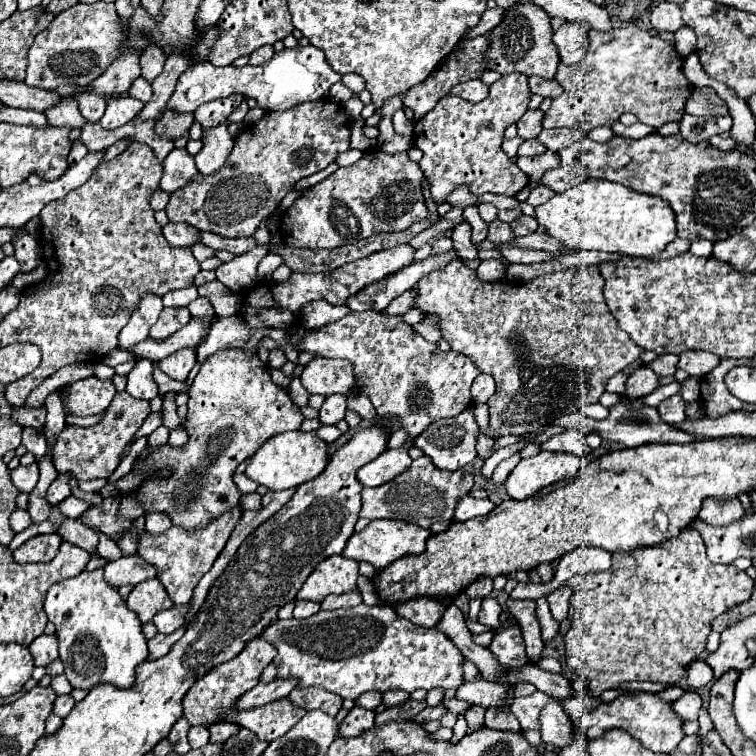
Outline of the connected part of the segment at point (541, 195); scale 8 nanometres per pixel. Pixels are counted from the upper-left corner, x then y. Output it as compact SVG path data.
M537 185L533 191L531 191L531 195L529 195L529 199L527 199L527 203L531 203L533 207L537 207L537 205L541 205L541 203L545 203L545 201L549 201L551 197L555 195L555 191L553 189L549 189L547 185Z

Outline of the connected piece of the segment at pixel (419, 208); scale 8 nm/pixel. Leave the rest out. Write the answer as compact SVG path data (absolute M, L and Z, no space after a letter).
M373 147L355 165L339 167L321 183L305 189L283 213L279 233L293 247L333 249L377 233L403 231L429 215L423 199L423 181L425 175L419 163L409 159L409 149L389 155Z

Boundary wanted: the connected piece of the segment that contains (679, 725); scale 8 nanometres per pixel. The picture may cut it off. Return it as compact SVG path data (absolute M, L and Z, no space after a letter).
M633 693L633 695L621 695L611 703L601 703L597 709L589 711L581 719L573 721L573 725L587 737L587 739L597 739L603 737L611 729L623 729L641 745L655 753L673 753L681 739L685 737L683 733L683 721L673 713L673 703L661 699L659 693Z

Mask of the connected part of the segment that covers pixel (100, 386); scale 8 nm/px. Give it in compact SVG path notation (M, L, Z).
M87 377L59 389L65 415L79 415L79 417L105 411L111 405L115 393L117 391L113 381L101 381L97 377Z

